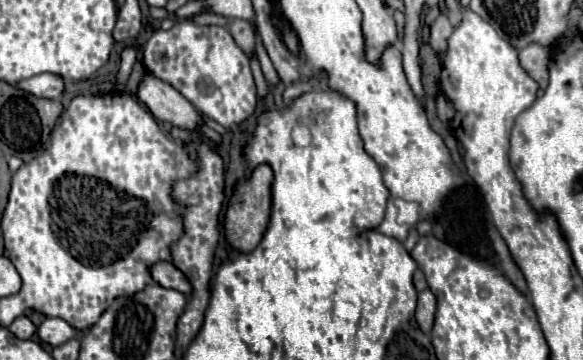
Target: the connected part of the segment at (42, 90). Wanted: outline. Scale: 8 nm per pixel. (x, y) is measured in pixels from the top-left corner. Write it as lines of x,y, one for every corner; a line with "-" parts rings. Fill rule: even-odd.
36,75
36,77
30,77
30,79
18,81
16,87
20,87
22,91
32,93
36,97
60,99
60,95
64,91
64,81
56,79
56,75

